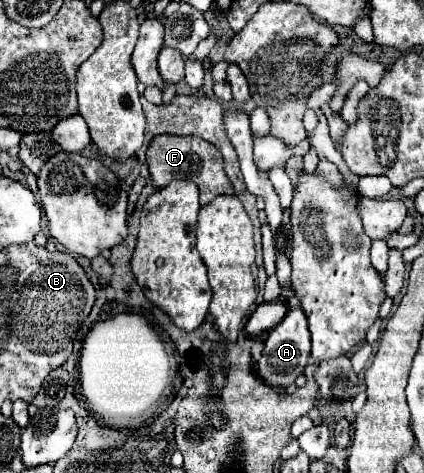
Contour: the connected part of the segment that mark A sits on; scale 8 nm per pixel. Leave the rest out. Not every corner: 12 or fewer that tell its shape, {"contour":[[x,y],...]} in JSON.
{"contour":[[289,309],[257,361],[273,387],[303,373],[311,337],[305,313]]}

